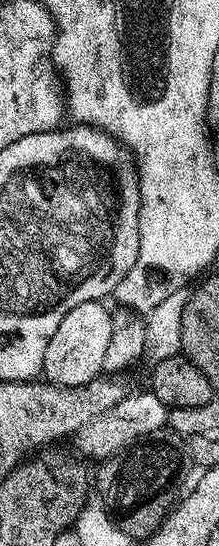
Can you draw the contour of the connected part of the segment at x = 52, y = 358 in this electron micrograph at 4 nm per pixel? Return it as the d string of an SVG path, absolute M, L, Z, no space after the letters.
M99 300L82 302L82 306L74 306L74 310L62 318L58 330L54 330L54 338L50 338L50 346L46 346L42 376L47 383L73 388L88 384L105 371L104 359L112 341L114 325L112 312L104 306Z

